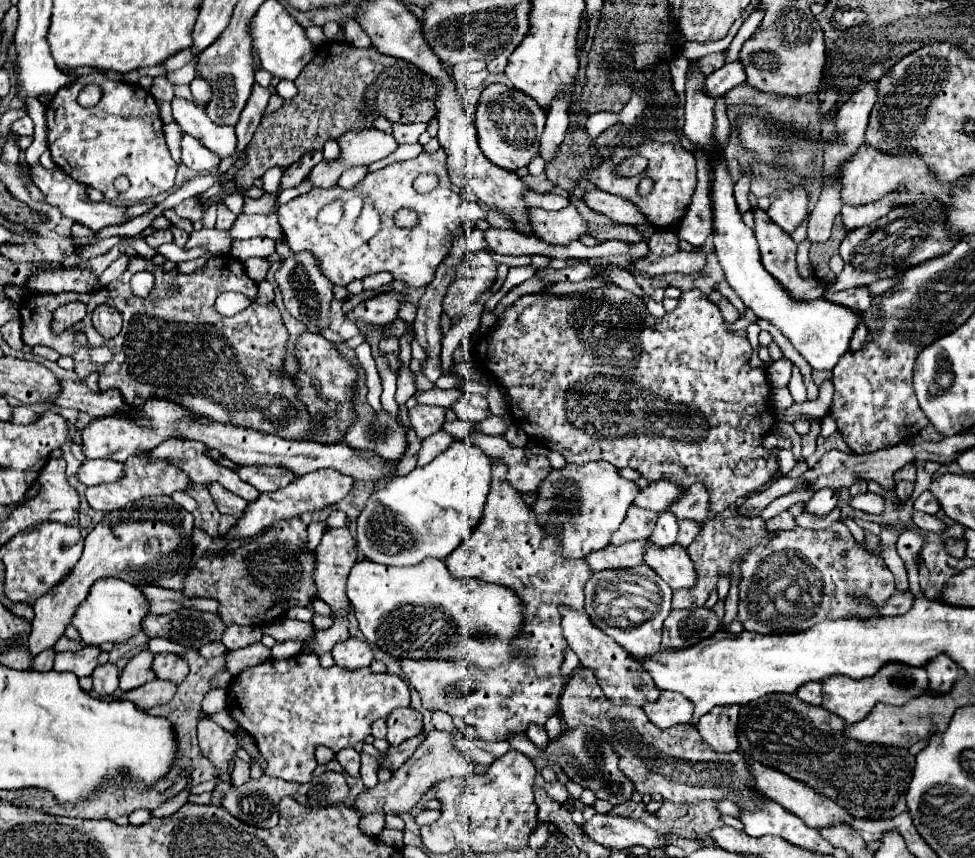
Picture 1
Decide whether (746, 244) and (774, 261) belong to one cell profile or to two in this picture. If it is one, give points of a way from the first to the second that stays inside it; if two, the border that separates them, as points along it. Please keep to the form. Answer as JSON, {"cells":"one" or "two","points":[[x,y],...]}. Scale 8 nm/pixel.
{"cells":"two","points":[[753,230],[758,241],[764,268],[794,300],[814,301],[823,297]]}

